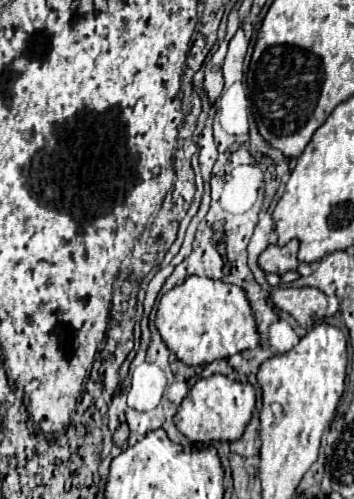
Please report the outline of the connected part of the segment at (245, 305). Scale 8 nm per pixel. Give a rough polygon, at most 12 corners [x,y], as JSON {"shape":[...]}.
{"shape":[[189,276],[155,326],[187,366],[261,342],[247,292]]}

